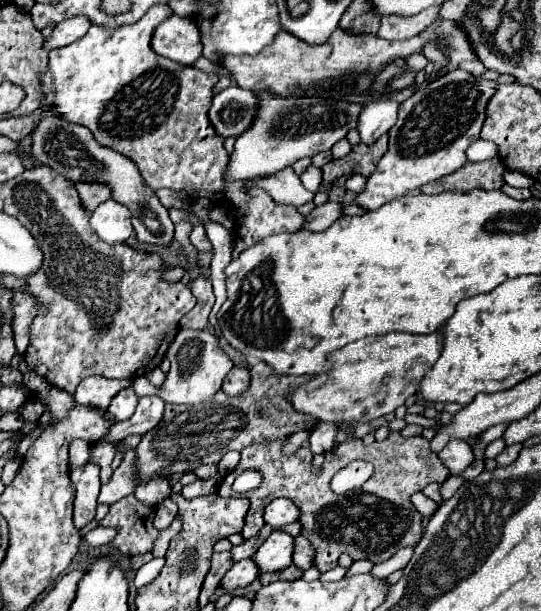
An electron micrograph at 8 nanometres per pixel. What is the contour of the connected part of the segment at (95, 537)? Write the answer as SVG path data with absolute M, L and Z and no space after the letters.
M96 527L96 529L88 531L88 535L84 535L84 541L86 541L88 545L100 547L100 545L110 543L110 541L116 537L116 533L118 533L116 527Z

